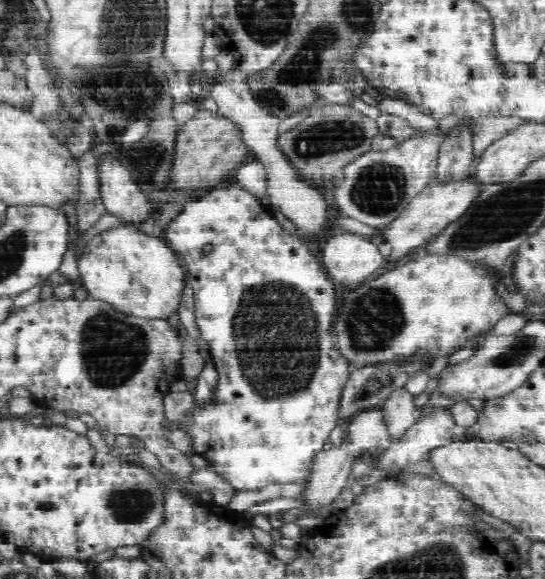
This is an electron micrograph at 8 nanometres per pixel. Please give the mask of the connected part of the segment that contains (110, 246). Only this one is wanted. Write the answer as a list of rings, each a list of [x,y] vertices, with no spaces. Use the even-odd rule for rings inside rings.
[[[120,225],[92,235],[82,253],[77,259],[79,283],[85,286],[90,296],[113,303],[116,310],[144,318],[168,318],[178,309],[185,282],[184,271],[178,264],[176,252],[160,236],[140,232],[134,225]]]

